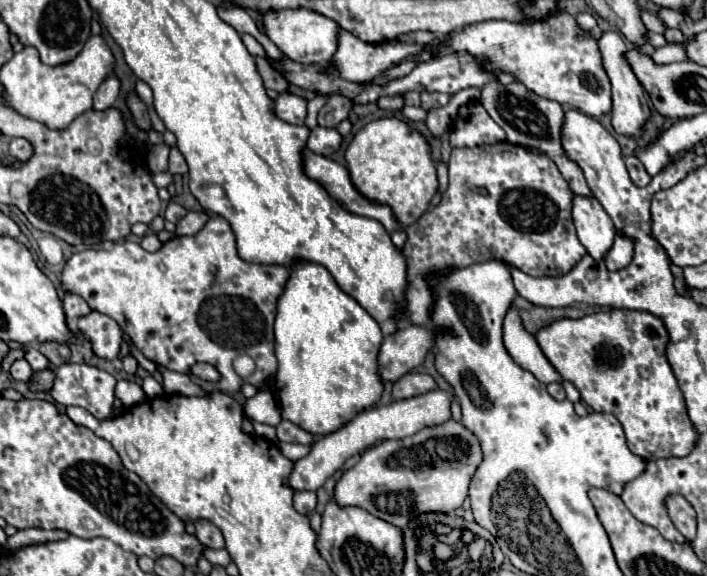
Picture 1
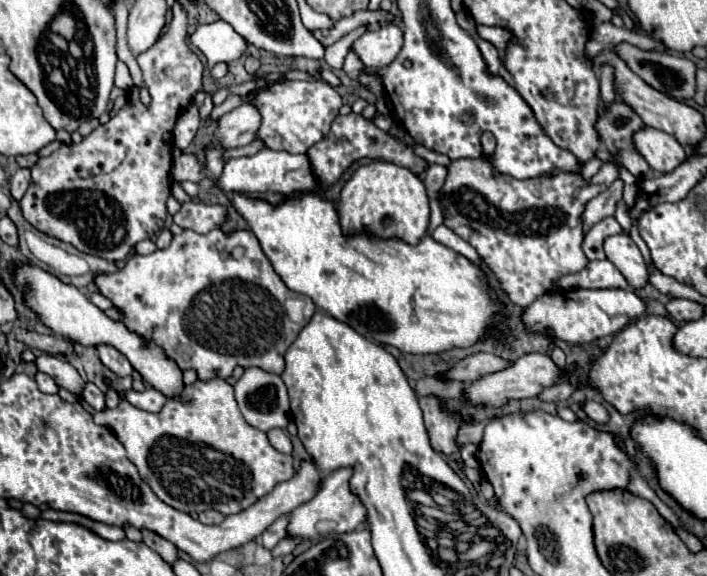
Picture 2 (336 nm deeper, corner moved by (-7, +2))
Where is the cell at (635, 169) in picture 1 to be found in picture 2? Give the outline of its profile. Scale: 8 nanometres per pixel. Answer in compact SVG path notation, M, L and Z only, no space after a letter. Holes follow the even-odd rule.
M617 178L605 192L601 192L599 196L595 196L595 198L587 204L587 208L585 208L585 212L583 212L583 230L587 232L587 230L589 230L593 224L597 224L601 218L611 216L611 214L615 212L615 204L617 204L617 200L621 198L621 194L623 194L623 180Z

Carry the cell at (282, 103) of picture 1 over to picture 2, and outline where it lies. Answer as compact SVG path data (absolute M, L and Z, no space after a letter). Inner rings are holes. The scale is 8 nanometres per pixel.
M241 104L227 112L223 118L219 118L215 138L225 148L237 148L245 146L255 140L255 134L259 130L261 114L255 104Z

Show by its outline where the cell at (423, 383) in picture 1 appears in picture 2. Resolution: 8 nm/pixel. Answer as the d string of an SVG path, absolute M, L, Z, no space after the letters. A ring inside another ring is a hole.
M471 354L467 358L463 358L461 362L457 362L455 366L451 366L443 378L445 380L459 380L459 382L473 382L477 378L481 378L483 374L489 374L489 372L497 372L497 370L503 370L507 368L511 362L495 356L495 354Z

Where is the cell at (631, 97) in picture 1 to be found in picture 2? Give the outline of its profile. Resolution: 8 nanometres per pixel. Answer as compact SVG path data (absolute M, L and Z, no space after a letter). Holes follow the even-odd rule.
M649 126L633 134L633 146L657 172L671 172L687 158L675 136Z

